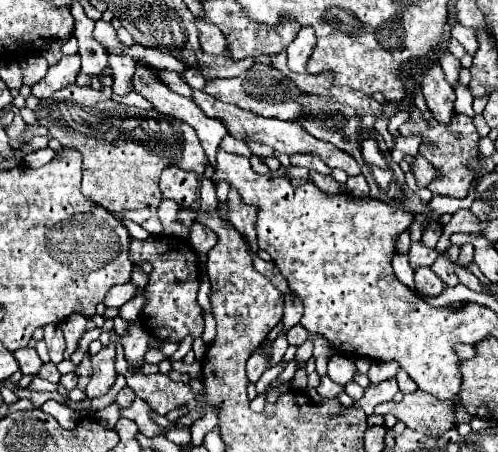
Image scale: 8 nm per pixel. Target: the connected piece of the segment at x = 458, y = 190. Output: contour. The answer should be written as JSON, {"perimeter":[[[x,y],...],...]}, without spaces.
{"perimeter":[[[410,102],[408,106],[408,112],[410,112],[410,120],[404,122],[400,126],[400,134],[402,136],[422,136],[428,140],[428,144],[420,144],[420,154],[432,162],[432,166],[438,170],[438,176],[428,184],[430,192],[432,194],[442,194],[442,196],[452,196],[452,198],[464,198],[468,194],[468,188],[474,180],[474,174],[472,170],[468,170],[468,162],[472,158],[480,158],[482,154],[478,152],[478,132],[472,124],[472,120],[464,114],[452,114],[450,122],[448,124],[440,124],[436,122],[434,114],[430,120],[424,118],[422,110]]]}

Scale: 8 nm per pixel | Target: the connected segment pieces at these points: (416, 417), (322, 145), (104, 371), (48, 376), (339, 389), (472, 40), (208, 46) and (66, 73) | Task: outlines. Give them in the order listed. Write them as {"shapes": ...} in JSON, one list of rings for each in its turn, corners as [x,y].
{"shapes":[[[[422,390],[406,394],[404,400],[398,404],[388,402],[388,409],[384,407],[387,406],[384,404],[376,406],[374,413],[394,415],[397,412],[397,419],[404,422],[408,428],[416,428],[418,432],[442,434],[450,426],[454,426],[452,400],[440,402],[438,398],[432,398],[432,394],[424,394]]],[[[192,90],[192,98],[194,102],[200,106],[200,110],[204,110],[204,114],[208,114],[210,118],[218,118],[226,124],[228,132],[234,136],[234,138],[240,138],[240,140],[254,140],[256,144],[264,144],[264,146],[270,146],[274,148],[276,152],[284,152],[288,156],[292,154],[316,154],[320,156],[330,168],[342,168],[348,176],[356,176],[360,174],[360,166],[358,162],[338,150],[336,146],[332,146],[330,142],[324,142],[324,140],[316,140],[312,134],[308,134],[300,124],[296,122],[282,122],[282,120],[276,120],[276,118],[262,118],[258,114],[252,114],[248,110],[240,110],[238,106],[232,106],[232,104],[226,104],[226,102],[220,102],[218,98],[212,98],[210,94],[204,94],[202,90]]],[[[110,330],[110,344],[104,346],[98,354],[90,356],[92,360],[92,380],[86,386],[86,396],[96,398],[106,394],[114,380],[116,380],[116,370],[114,370],[114,356],[116,356],[116,330]]],[[[46,362],[46,364],[40,368],[38,376],[44,378],[44,380],[50,380],[50,382],[54,382],[54,384],[60,382],[60,372],[58,372],[58,368],[56,368],[54,362]]],[[[322,376],[320,386],[318,386],[316,390],[318,390],[318,394],[320,394],[322,398],[336,398],[336,396],[340,396],[340,394],[344,392],[344,386],[332,382],[328,376]]],[[[454,22],[450,26],[450,34],[466,48],[466,52],[470,52],[470,54],[476,52],[476,36],[474,36],[474,30],[472,28],[462,26],[460,22]]],[[[196,20],[196,26],[200,30],[200,42],[202,42],[202,50],[206,54],[212,54],[212,56],[224,56],[224,58],[230,58],[228,54],[228,44],[222,36],[222,32],[212,26],[212,24],[204,24],[200,20]]],[[[80,54],[64,56],[58,64],[48,68],[48,74],[38,82],[38,98],[50,98],[54,92],[74,84],[80,74]]]]}

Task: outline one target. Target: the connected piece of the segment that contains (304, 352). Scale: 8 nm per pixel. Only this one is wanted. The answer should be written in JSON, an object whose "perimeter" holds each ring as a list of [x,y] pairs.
{"perimeter":[[[308,338],[302,346],[298,346],[298,350],[296,350],[296,362],[298,362],[298,364],[300,364],[300,362],[306,362],[306,360],[312,356],[312,350],[314,350],[314,340]]]}

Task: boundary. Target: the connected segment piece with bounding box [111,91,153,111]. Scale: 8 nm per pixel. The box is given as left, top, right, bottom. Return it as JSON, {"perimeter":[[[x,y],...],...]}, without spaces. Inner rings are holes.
{"perimeter":[[[132,91],[125,96],[119,96],[113,92],[111,98],[117,103],[124,104],[126,106],[134,106],[140,109],[144,109],[146,111],[153,108],[150,102],[148,102],[145,98],[143,98],[135,91]]]}

